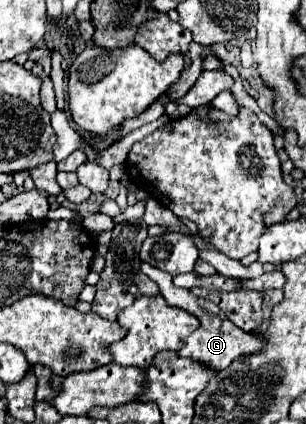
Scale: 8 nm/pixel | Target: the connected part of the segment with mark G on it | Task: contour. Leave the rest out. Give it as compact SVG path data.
M142 262L140 270L142 270L148 278L152 278L152 280L158 284L160 294L166 298L166 302L168 302L170 306L178 306L178 308L182 308L182 310L188 310L190 314L194 314L194 316L200 320L200 328L198 328L196 332L192 332L188 338L184 338L184 346L178 350L178 356L190 358L190 360L200 362L200 364L204 364L206 368L218 372L218 370L228 368L230 362L234 362L238 356L242 356L242 354L252 354L252 352L258 352L258 350L262 348L262 340L260 340L256 334L244 332L244 330L240 330L238 326L234 326L234 324L222 314L222 310L220 310L212 300L198 298L198 296L194 296L194 294L192 294L190 290L186 290L186 288L176 288L176 286L172 284L172 276L170 276L170 274L166 274L166 272L162 272L162 270L158 270L158 268L146 264L146 262Z

